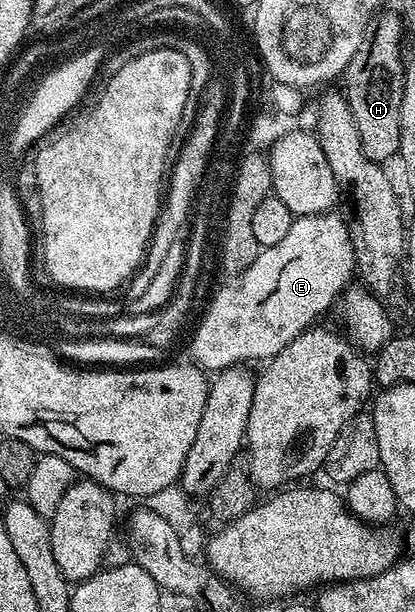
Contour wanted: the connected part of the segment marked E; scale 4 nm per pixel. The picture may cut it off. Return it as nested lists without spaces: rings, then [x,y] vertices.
[[[336,214],[296,217],[279,243],[262,247],[257,260],[237,280],[216,292],[191,338],[194,365],[218,372],[250,363],[250,358],[269,360],[301,332],[310,330],[334,302],[336,305],[340,301],[356,269],[351,232],[346,221]]]

